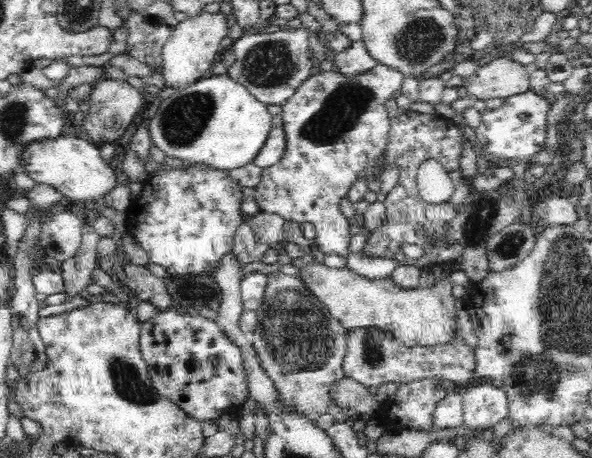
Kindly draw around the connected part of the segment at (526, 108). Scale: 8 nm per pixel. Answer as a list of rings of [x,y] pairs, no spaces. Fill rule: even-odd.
[[[528,91],[497,103],[492,104],[482,115],[479,126],[474,129],[474,136],[482,149],[496,160],[515,159],[531,161],[535,155],[545,147],[546,137],[546,112],[549,103]]]

